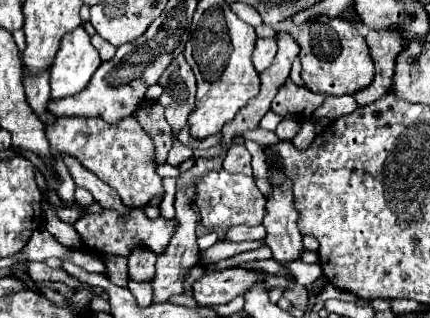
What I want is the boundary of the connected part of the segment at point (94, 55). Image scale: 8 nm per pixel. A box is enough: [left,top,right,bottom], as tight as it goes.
[50,27,102,101]

